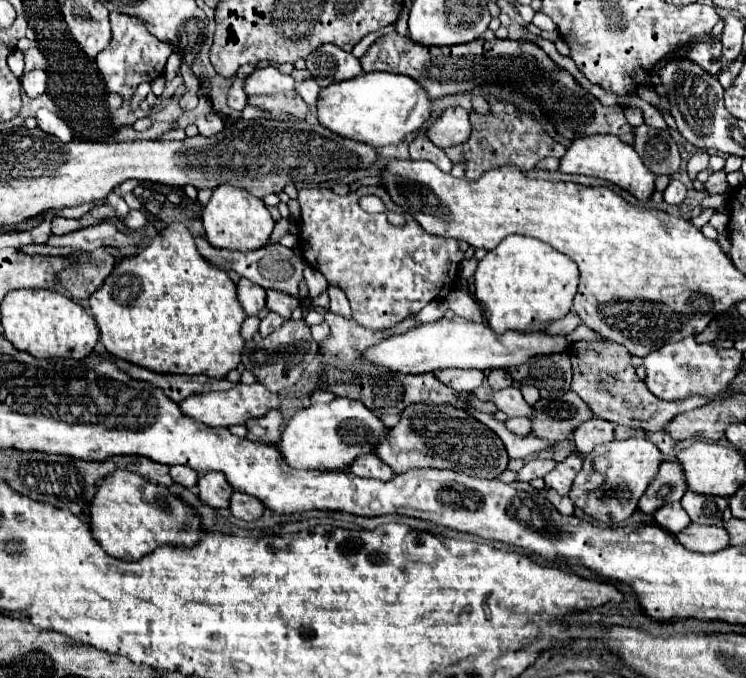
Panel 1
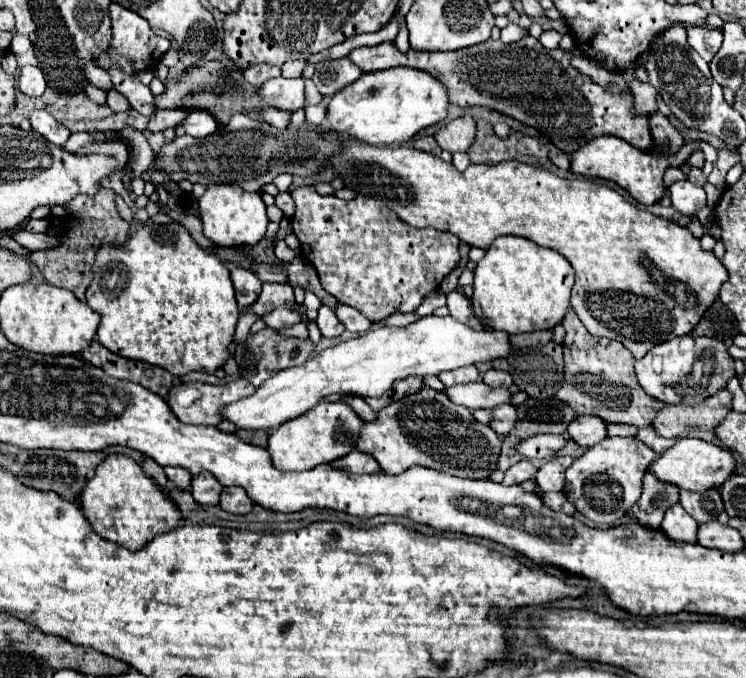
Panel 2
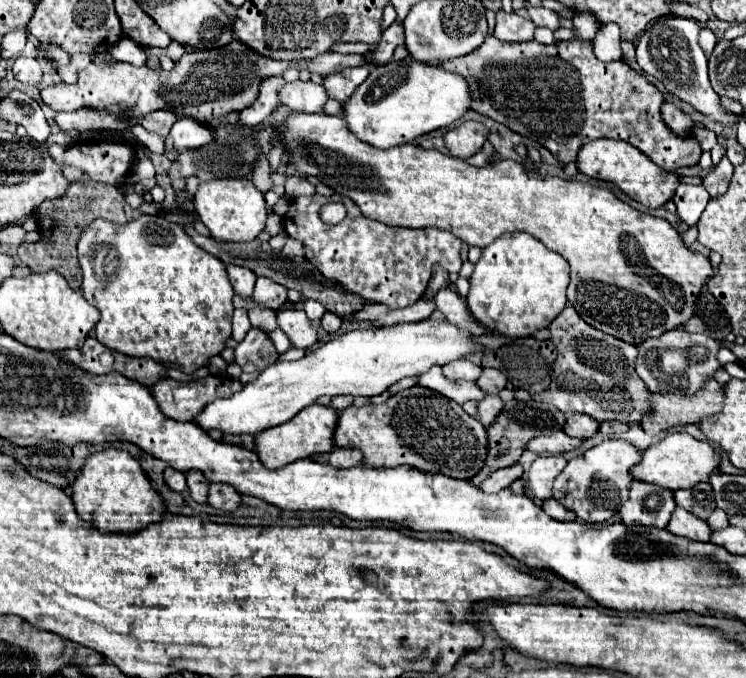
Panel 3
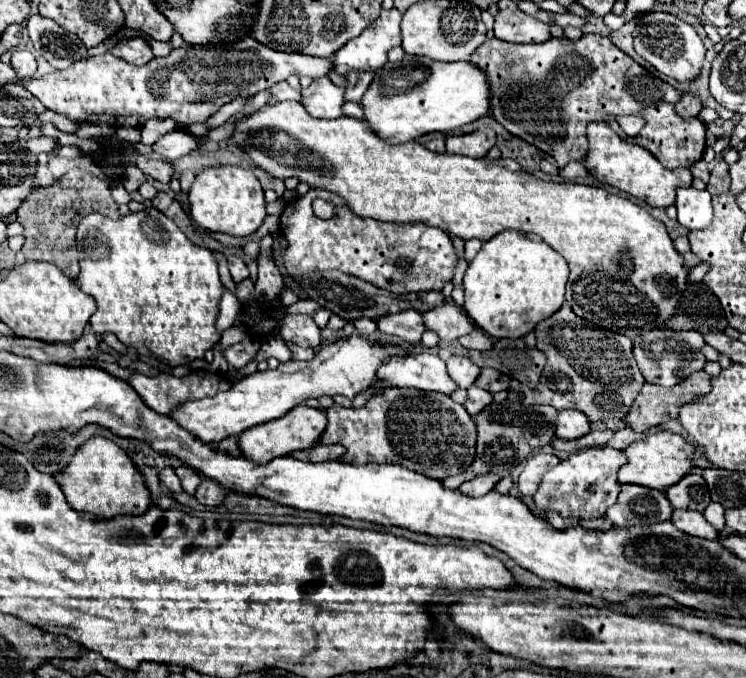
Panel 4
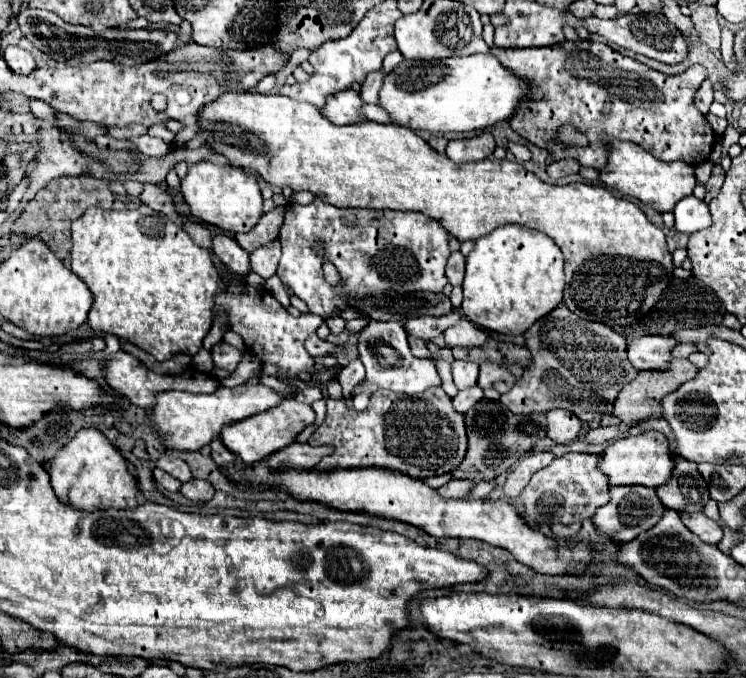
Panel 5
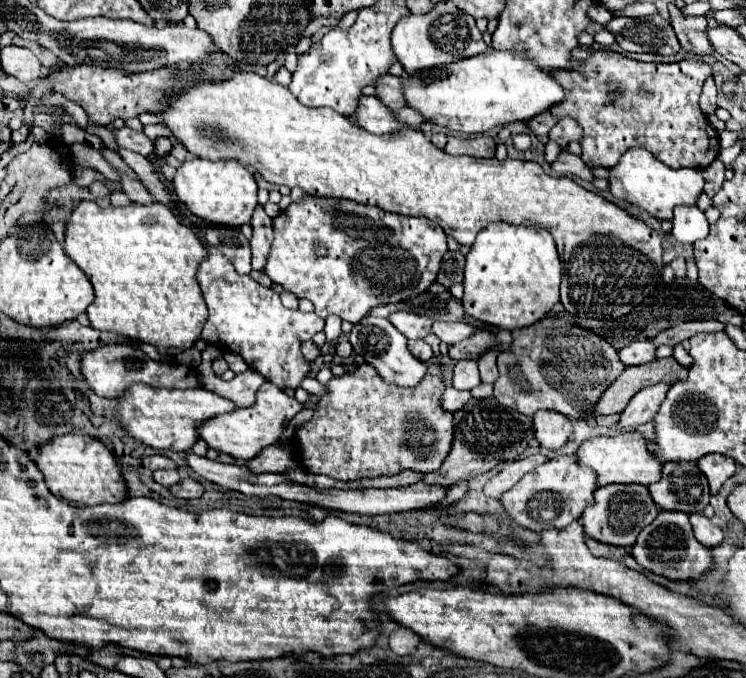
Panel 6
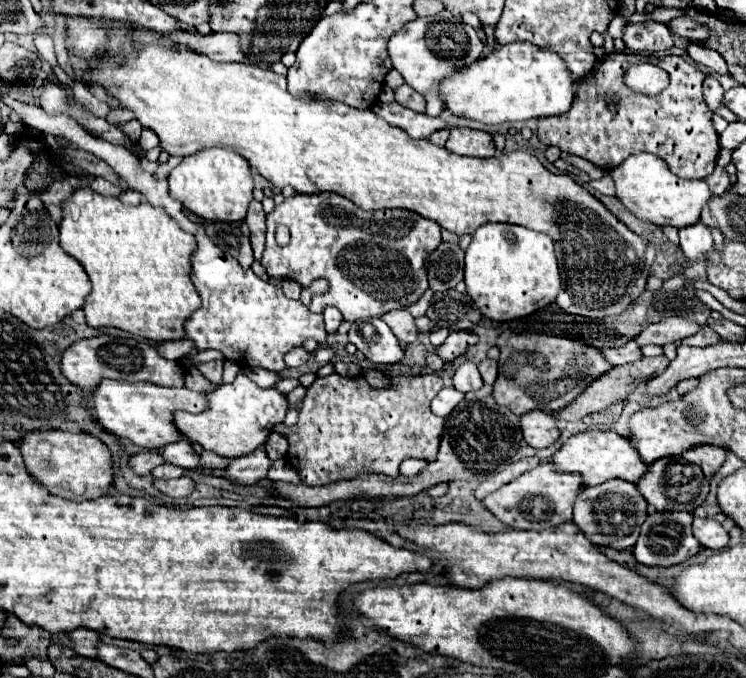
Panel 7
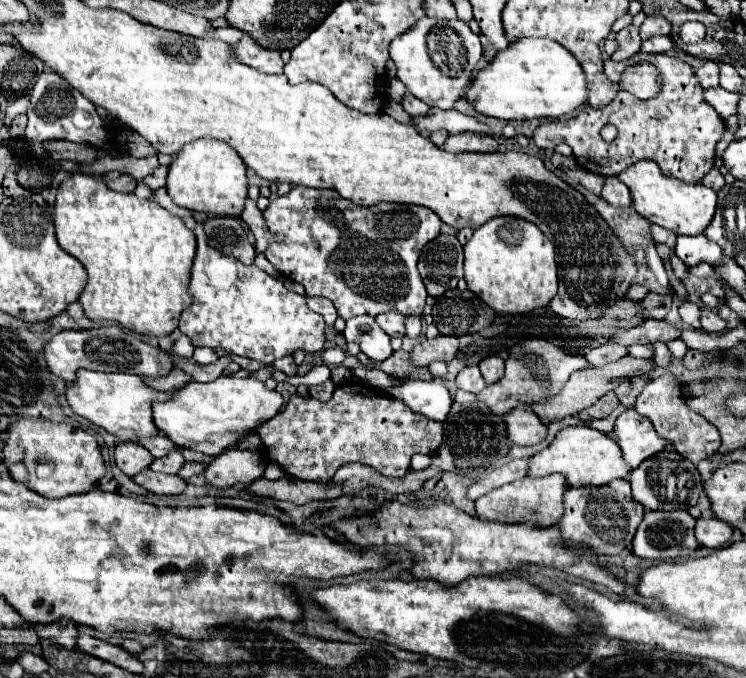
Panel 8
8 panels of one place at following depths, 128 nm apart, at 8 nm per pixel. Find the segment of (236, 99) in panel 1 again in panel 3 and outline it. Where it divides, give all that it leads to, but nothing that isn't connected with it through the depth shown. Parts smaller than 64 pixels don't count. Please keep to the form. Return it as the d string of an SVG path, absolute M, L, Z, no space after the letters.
M272 76L264 80L264 84L260 84L260 94L255 102L240 112L240 127L253 128L276 111L282 115L288 115L291 112L288 107L278 102L278 88L282 84L284 84L282 76Z

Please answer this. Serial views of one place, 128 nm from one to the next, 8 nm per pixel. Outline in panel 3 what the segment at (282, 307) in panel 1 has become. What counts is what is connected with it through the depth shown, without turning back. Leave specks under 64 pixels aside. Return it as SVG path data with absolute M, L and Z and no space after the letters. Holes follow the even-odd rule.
M258 278L256 280L256 288L254 288L254 296L252 296L252 302L258 304L260 308L270 308L270 310L278 310L284 302L286 302L286 296L288 290L268 278ZM238 308L234 310L234 318L232 318L232 328L234 328L234 340L244 340L246 332L252 328L250 320L248 320L248 310L246 308Z

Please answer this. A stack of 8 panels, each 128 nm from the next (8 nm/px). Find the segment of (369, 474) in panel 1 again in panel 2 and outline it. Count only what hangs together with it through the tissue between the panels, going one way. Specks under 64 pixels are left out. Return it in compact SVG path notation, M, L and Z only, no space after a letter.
M354 450L348 456L334 460L332 466L338 470L352 472L352 474L378 474L378 472L382 472L380 466L376 464L376 460L372 456L360 452L360 450Z

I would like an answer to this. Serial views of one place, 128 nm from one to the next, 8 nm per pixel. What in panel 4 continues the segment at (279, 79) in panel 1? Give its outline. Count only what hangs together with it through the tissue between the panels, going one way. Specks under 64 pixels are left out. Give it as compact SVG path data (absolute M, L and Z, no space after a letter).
M328 76L313 80L308 88L300 90L302 94L302 106L306 112L314 118L336 118L342 116L342 104L344 104L344 88L334 86Z

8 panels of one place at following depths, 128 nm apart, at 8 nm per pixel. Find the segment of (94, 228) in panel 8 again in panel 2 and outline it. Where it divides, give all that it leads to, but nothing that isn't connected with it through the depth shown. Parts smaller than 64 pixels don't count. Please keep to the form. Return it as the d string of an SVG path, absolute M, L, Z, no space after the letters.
M148 220L134 236L130 236L122 246L114 248L114 246L102 246L96 254L96 264L94 264L94 280L92 284L88 286L86 290L86 300L88 300L88 306L94 310L94 312L100 312L100 326L98 326L98 342L108 348L110 352L118 354L118 356L124 356L124 358L130 358L130 360L142 360L142 362L148 362L148 364L154 364L154 366L160 366L176 376L184 376L188 372L206 372L206 374L214 374L218 368L222 368L226 364L226 360L232 356L228 346L230 342L234 340L234 332L236 332L236 322L238 322L238 316L240 316L240 310L238 310L238 304L236 304L236 298L234 298L234 286L232 286L232 280L230 280L230 272L228 268L220 262L220 258L216 254L210 254L206 250L202 250L194 240L192 236L188 234L188 230L182 226L182 224L154 224L152 220Z

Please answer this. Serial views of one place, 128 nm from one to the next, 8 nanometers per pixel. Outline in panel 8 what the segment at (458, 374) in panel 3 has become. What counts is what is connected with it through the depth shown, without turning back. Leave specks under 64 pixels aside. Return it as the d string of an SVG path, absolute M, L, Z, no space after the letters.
M466 366L464 370L458 372L456 386L462 388L462 390L468 390L468 392L476 392L478 394L486 386L486 382L484 382L478 366Z

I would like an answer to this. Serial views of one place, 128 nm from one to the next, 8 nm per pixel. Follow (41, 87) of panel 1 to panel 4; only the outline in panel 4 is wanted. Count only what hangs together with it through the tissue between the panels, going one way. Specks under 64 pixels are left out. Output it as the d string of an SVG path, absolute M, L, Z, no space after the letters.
M28 50L12 52L12 68L20 78L32 78L36 74L36 58Z

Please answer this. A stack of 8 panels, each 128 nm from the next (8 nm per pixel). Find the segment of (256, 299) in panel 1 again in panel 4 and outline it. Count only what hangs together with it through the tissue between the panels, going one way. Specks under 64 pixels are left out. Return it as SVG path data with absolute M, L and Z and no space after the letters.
M228 256L228 268L230 268L230 274L232 274L232 280L238 284L242 280L246 280L250 276L246 264L238 258L238 256Z

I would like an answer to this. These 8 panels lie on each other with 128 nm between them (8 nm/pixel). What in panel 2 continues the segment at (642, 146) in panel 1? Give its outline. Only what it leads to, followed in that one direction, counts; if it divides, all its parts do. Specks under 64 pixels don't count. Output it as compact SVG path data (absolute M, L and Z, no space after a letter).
M660 112L652 114L648 120L650 120L652 140L654 140L648 154L652 154L654 158L670 158L670 156L674 156L682 148L684 138L670 124L670 120L666 116L662 116Z

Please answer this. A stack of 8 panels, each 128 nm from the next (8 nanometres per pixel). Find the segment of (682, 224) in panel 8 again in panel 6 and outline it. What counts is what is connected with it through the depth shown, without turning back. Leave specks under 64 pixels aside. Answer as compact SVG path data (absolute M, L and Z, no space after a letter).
M630 148L628 152L624 152L620 162L614 168L610 168L610 178L608 178L608 188L614 198L628 200L630 204L646 210L658 220L672 220L672 210L676 206L696 204L696 196L702 192L702 186L704 178L700 170L694 168L672 170L670 166L656 160L644 148Z

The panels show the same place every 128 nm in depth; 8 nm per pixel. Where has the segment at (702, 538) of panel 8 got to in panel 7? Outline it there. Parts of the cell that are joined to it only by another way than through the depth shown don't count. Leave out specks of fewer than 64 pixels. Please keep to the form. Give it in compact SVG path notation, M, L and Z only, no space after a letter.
M694 516L692 532L694 532L694 536L698 538L698 542L704 548L720 550L720 548L728 546L728 532L714 518L698 518L698 516Z

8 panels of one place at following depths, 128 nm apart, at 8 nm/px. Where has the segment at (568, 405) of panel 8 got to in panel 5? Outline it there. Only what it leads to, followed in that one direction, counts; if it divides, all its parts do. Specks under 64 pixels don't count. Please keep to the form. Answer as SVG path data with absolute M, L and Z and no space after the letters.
M684 358L672 360L670 370L666 370L666 372L638 372L636 380L626 384L624 390L620 392L620 396L614 404L614 416L618 416L626 424L638 424L638 422L646 422L652 418L662 418L664 396L676 392L676 388L680 388L680 384L692 380L692 376L696 376L696 372L698 372L698 368Z

